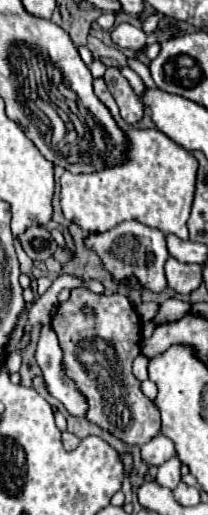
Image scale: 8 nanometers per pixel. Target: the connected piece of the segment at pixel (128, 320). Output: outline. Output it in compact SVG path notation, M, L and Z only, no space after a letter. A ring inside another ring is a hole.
M74 289L70 299L60 303L56 315L52 317L52 329L58 335L60 349L64 353L62 367L66 369L66 375L74 381L76 389L86 397L88 411L86 419L102 427L104 431L112 433L126 445L144 445L156 435L160 435L160 411L158 407L142 393L140 381L132 375L132 359L140 353L140 317L136 309L130 305L130 301L122 295L94 295L88 289ZM84 307L90 309L90 313L84 313Z

